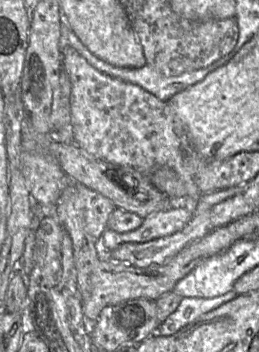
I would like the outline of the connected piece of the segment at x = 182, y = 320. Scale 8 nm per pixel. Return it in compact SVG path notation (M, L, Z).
M231 290L214 298L182 298L177 309L160 323L156 334L171 336L196 321L203 314L219 308L236 297L237 293Z

